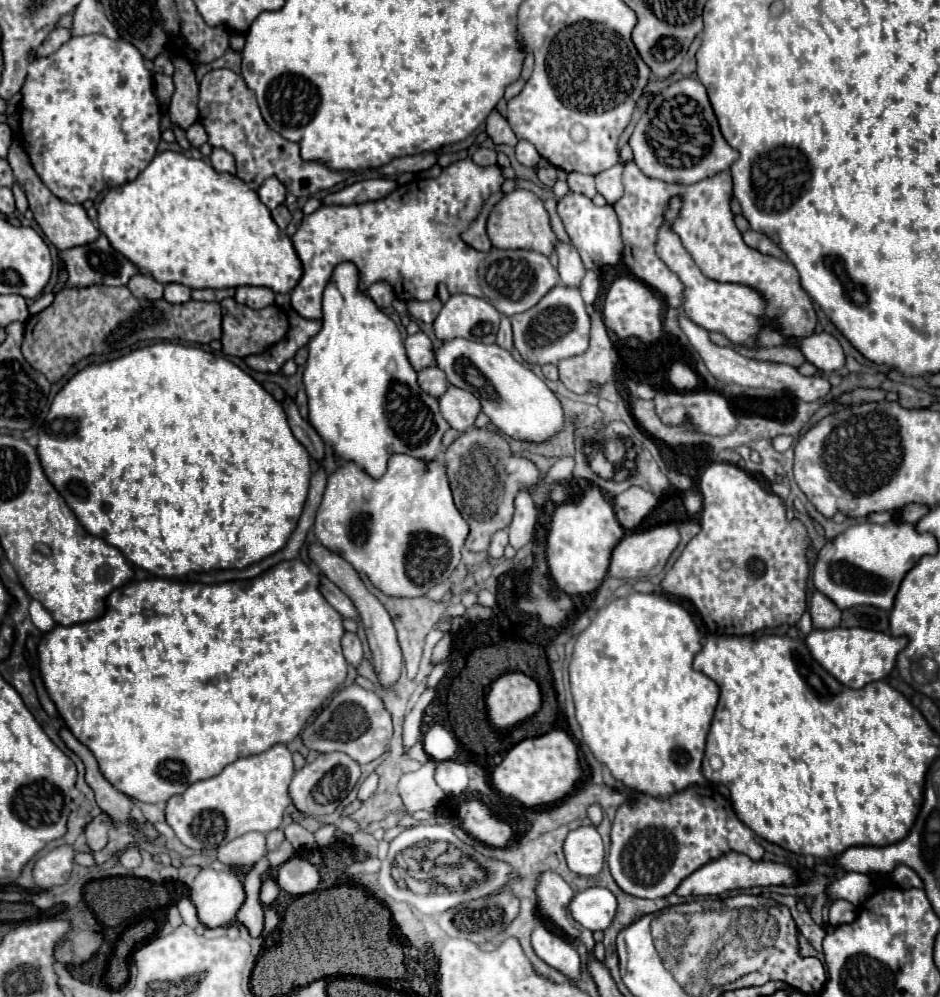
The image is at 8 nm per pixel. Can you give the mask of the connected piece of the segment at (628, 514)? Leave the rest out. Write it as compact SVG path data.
M629 487L625 493L621 493L613 499L615 515L627 531L635 529L655 505L657 505L655 495L641 487Z

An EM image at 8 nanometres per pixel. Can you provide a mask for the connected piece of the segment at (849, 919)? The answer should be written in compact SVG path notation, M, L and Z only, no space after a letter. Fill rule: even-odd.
M833 901L831 903L831 911L829 911L829 923L835 925L843 925L843 923L853 923L853 919L857 917L857 907L851 905L849 901Z

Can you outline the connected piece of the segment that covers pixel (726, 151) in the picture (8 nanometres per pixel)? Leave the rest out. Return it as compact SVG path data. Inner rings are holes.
M693 77L679 81L669 85L651 103L649 111L635 125L629 145L633 149L633 161L647 177L691 185L727 171L737 159L737 151L723 139L705 87Z

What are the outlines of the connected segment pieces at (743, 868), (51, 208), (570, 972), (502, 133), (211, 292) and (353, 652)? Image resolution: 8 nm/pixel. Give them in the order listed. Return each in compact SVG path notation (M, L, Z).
M729 853L723 855L721 859L715 859L713 863L707 863L705 867L699 867L693 875L689 875L689 879L683 879L677 887L677 895L679 897L689 897L689 895L721 895L723 891L733 891L733 889L743 889L743 887L767 887L767 885L795 885L797 877L793 873L793 869L789 869L787 865L781 863L773 863L773 861L751 861L745 855L737 855L737 853Z
M15 141L15 143L11 145L7 161L9 161L11 169L13 169L15 179L21 183L21 187L23 187L27 199L29 199L29 209L33 211L35 221L39 223L39 227L43 229L43 233L47 235L47 239L55 245L55 249L57 249L59 253L65 251L65 249L77 247L77 245L89 245L89 243L93 243L93 241L101 235L99 229L95 227L95 223L87 217L87 211L83 209L83 205L65 203L65 201L61 201L61 199L57 199L57 197L43 185L43 181L41 181L39 175L35 173L33 165L31 165L31 161L29 161L29 157L27 157L27 153L23 151L23 147L21 147L19 141Z
M539 925L531 933L531 943L533 943L535 953L547 965L565 973L571 981L575 981L579 977L581 959L579 959L577 951L563 937L551 933L549 929L545 929L545 925Z
M493 111L487 117L487 135L493 139L495 145L517 145L515 133L511 131L509 123L497 111Z
M195 289L195 291L191 291L191 299L195 299L195 301L219 301L215 289Z
M345 633L341 645L343 645L343 655L347 663L353 667L359 667L359 663L363 661L363 647L361 647L359 637L355 633Z

